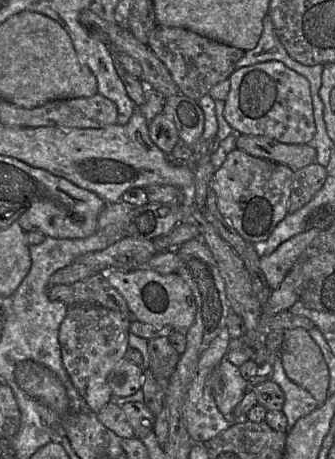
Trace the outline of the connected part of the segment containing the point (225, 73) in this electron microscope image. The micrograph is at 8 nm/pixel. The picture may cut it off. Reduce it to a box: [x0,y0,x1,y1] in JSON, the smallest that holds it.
[147,24,245,102]

